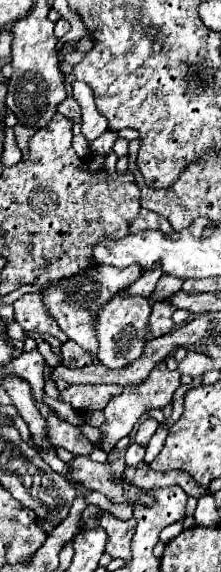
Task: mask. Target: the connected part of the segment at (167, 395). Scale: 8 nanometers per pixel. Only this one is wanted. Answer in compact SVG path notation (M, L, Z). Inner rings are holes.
M159 363L141 385L137 385L137 387L125 387L123 395L117 395L115 399L111 399L111 403L107 403L107 407L103 409L103 413L105 413L105 423L99 427L99 431L101 431L101 441L95 443L95 447L103 449L105 453L111 453L111 451L115 449L115 443L117 443L121 437L127 437L127 435L133 431L137 419L139 419L145 411L151 411L151 409L157 409L157 407L165 407L165 405L171 401L173 393L175 393L177 387L179 387L179 377L181 377L179 371L169 371L169 369L165 367L165 363Z

